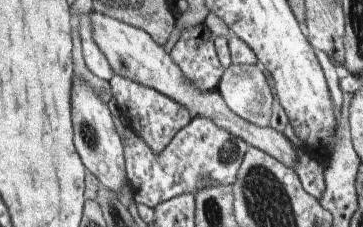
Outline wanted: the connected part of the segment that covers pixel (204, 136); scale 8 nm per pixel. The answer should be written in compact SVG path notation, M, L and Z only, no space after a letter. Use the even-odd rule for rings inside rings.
M196 116L196 118L192 119L187 126L184 126L172 138L170 144L160 154L154 154L150 150L150 146L146 146L128 126L126 126L124 137L123 154L127 180L133 190L133 201L136 204L144 204L152 209L162 202L180 196L180 194L188 194L188 192L193 194L198 192L200 188L209 187L210 182L218 182L221 186L234 185L236 176L238 176L238 168L240 168L242 158L244 158L248 148L246 142L233 136L228 130L216 126L212 120L208 120L204 116Z

